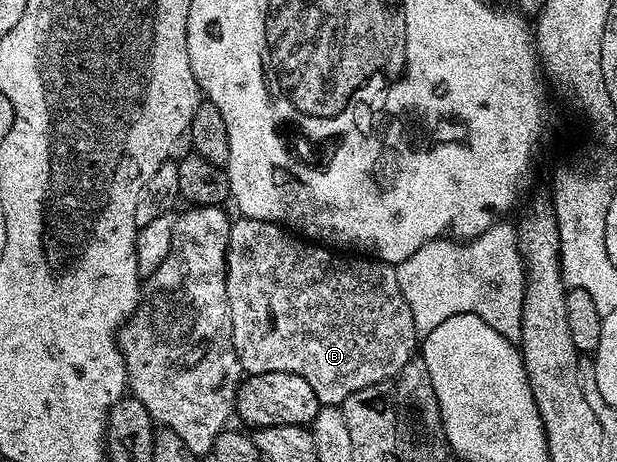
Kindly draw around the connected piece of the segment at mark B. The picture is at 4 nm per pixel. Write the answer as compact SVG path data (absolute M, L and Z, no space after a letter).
M238 216L229 227L229 246L225 256L225 286L227 287L227 303L231 315L233 346L242 370L249 375L255 373L294 373L299 375L303 379L307 379L307 383L311 383L311 391L315 391L321 405L340 407L347 399L347 395L360 389L373 389L380 381L385 381L388 377L389 380L396 378L397 372L418 352L419 335L415 331L415 319L411 319L411 307L407 307L407 299L403 299L403 291L399 291L396 268L388 261L366 259L361 255L341 256L332 248L310 243L298 234L270 221Z

